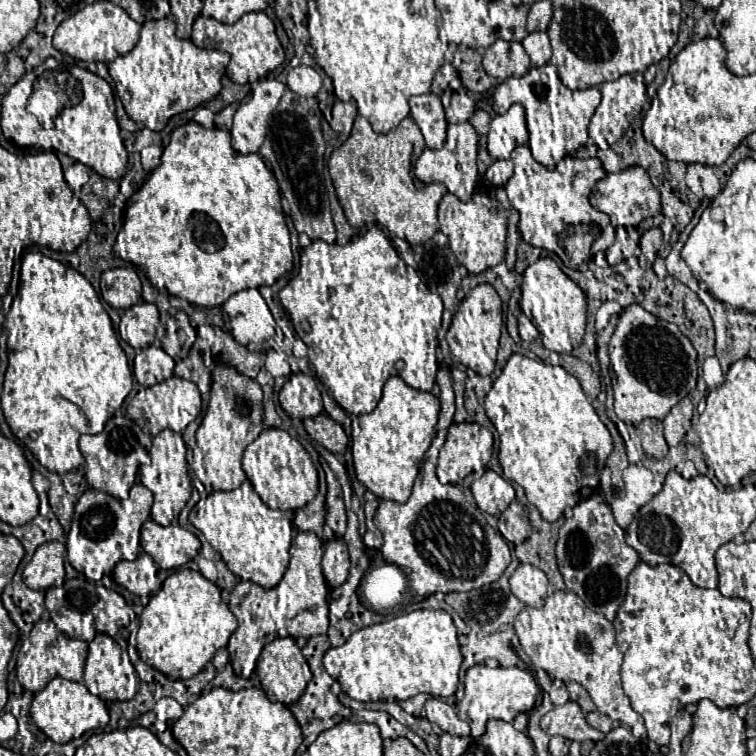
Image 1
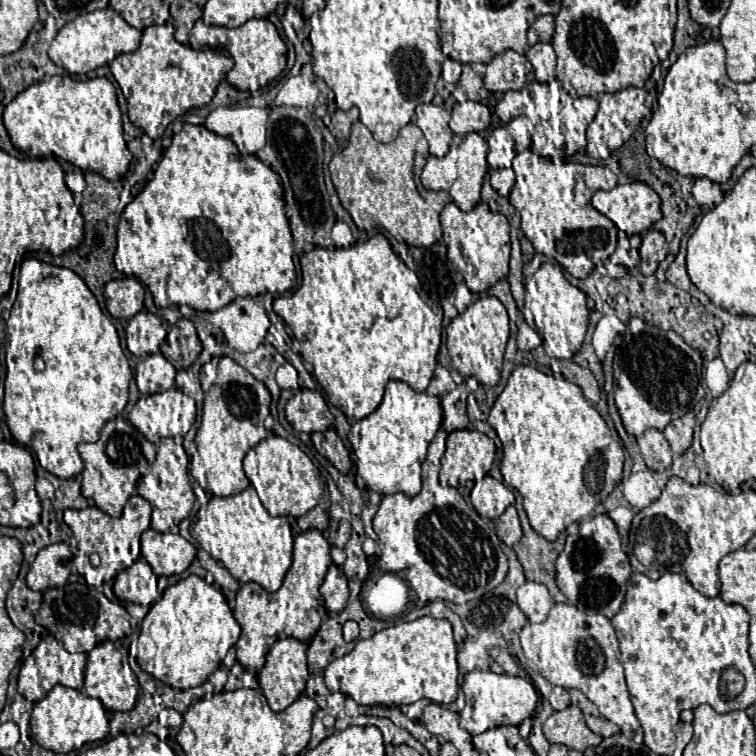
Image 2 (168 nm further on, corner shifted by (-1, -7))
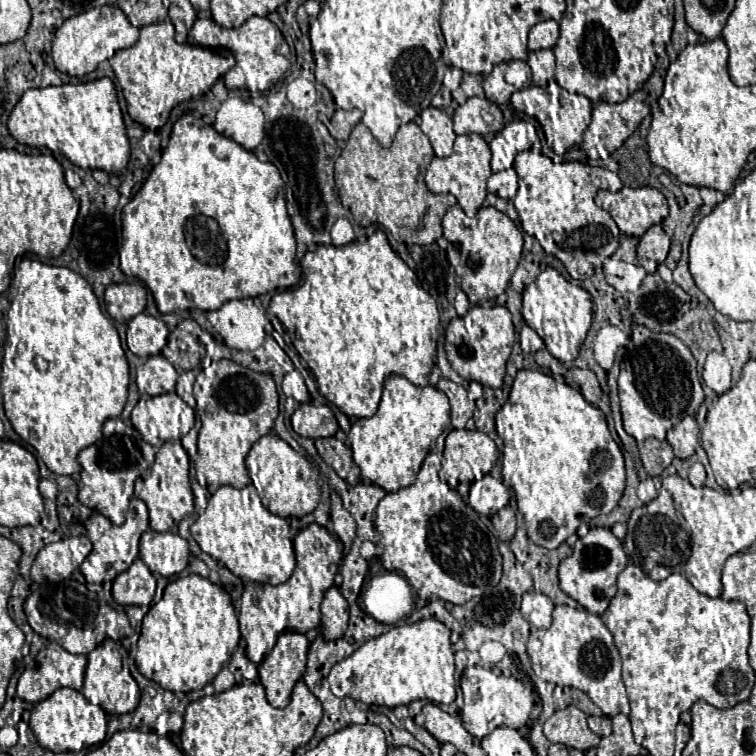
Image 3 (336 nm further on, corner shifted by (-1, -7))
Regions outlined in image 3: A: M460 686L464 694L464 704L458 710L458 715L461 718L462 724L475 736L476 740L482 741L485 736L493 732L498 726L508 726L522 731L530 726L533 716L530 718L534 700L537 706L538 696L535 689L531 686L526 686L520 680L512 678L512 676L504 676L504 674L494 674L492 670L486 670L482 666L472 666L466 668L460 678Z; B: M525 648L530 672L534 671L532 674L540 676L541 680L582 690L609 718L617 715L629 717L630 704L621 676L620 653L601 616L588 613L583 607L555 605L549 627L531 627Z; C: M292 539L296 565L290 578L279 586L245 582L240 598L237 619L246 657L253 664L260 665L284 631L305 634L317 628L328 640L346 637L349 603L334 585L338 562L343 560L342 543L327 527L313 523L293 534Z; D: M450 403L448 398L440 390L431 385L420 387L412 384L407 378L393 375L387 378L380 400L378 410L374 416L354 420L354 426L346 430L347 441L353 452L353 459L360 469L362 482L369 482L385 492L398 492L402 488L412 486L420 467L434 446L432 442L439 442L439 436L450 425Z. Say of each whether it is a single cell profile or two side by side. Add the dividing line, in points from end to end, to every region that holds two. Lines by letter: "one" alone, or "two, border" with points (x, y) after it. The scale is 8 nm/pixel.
A: one
B: one
C: two, border (333, 585), (323, 594), (321, 599), (320, 628)
D: one

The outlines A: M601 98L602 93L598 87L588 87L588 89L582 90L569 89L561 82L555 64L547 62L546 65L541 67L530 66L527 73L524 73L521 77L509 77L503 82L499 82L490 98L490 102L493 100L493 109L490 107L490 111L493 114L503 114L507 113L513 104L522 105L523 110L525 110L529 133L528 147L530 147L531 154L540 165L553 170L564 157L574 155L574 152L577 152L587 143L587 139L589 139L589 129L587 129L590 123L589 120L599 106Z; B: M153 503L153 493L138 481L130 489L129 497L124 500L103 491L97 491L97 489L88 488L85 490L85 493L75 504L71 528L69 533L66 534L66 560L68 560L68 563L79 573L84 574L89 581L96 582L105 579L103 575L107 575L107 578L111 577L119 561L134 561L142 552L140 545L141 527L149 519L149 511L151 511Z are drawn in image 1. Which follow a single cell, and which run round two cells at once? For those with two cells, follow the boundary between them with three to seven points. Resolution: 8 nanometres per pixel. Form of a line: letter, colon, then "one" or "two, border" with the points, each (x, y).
A: one
B: one

